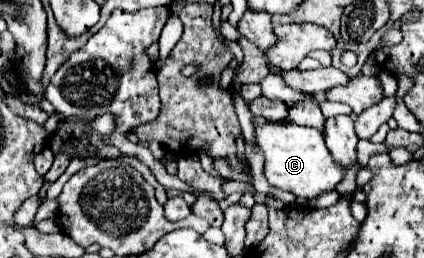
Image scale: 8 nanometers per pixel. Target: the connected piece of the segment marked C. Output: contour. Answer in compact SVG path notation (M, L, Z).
M288 119L270 121L254 131L254 145L264 155L264 177L272 187L294 193L296 197L314 199L324 191L332 191L344 177L344 169L332 161L324 137L318 129L300 127Z

